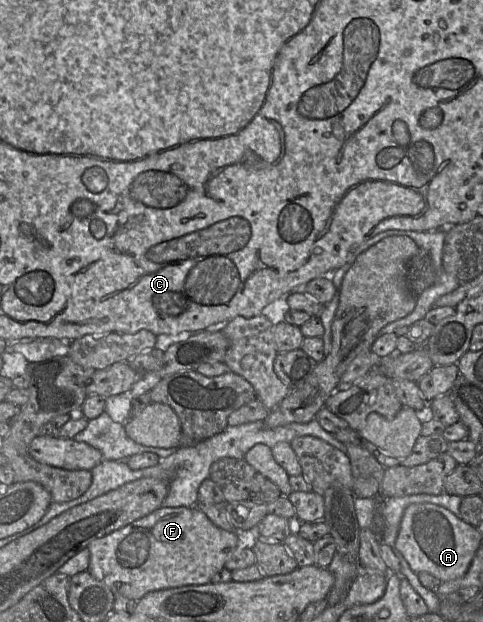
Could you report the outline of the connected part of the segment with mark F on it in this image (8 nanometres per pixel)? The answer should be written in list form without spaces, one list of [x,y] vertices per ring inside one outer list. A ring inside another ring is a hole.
[[[162,506],[91,542],[88,571],[105,583],[113,594],[138,601],[157,590],[211,583],[212,577],[247,540],[247,535],[214,525],[198,506]]]

